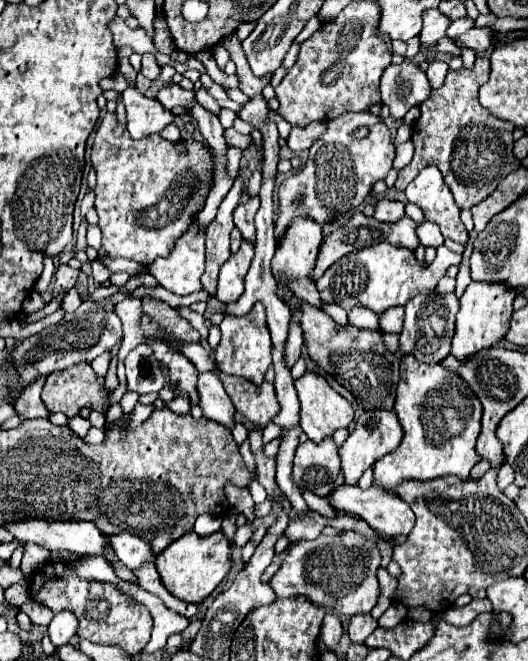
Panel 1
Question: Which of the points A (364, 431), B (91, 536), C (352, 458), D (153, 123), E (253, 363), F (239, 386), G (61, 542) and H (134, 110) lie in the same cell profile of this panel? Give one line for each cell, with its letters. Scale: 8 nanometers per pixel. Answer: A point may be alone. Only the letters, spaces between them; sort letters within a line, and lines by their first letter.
A C
B G
D H
E
F

